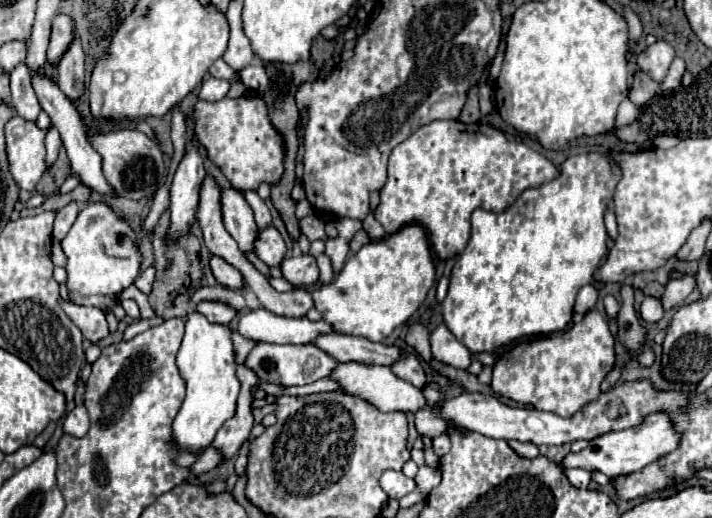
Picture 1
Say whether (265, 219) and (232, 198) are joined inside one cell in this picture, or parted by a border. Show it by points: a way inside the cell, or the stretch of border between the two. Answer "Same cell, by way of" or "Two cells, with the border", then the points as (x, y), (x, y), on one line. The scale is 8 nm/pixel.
Two cells, with the border (243, 192), (244, 199), (246, 199), (248, 205), (252, 208), (255, 222), (258, 224), (259, 228)

